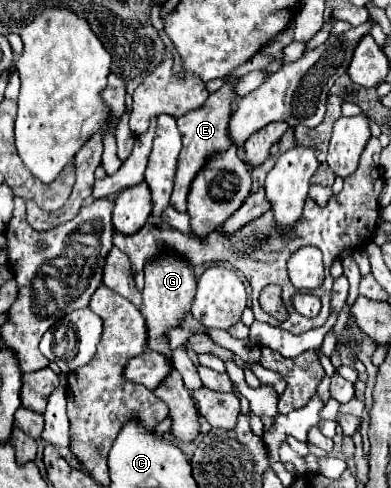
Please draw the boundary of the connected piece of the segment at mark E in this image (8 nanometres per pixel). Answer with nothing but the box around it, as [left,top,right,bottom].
[170,83,234,213]

